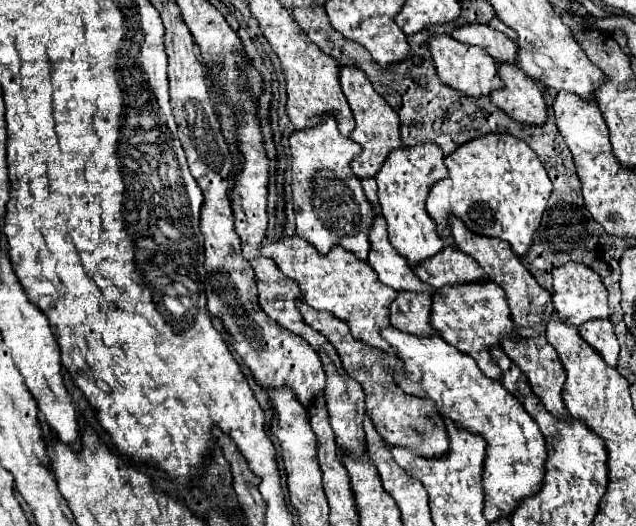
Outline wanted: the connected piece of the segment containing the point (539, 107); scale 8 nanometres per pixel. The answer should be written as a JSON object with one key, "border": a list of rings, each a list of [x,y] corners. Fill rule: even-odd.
{"border":[[[499,63],[499,77],[503,81],[501,89],[495,89],[491,93],[491,99],[497,107],[505,109],[505,113],[509,117],[513,117],[515,121],[521,123],[529,123],[529,125],[543,125],[545,121],[545,99],[541,89],[537,87],[535,79],[531,79],[523,69],[517,67],[517,63]]]}

